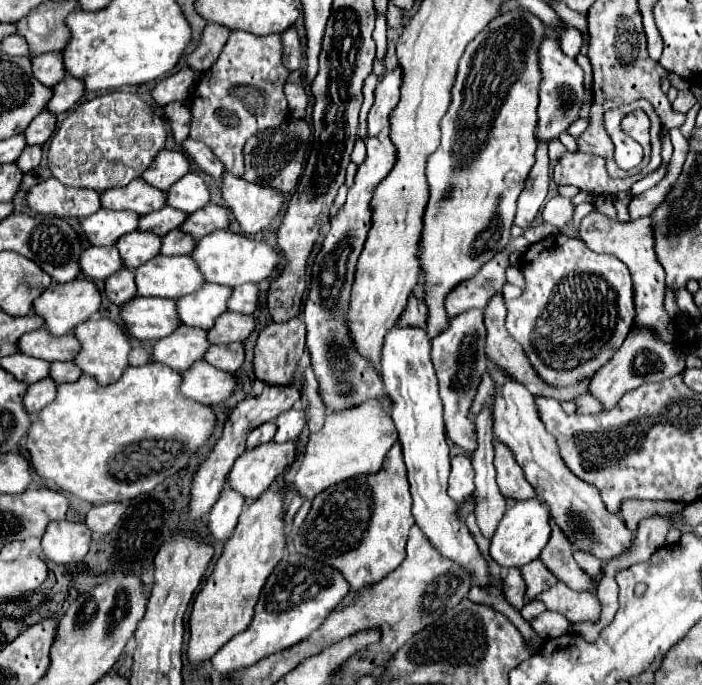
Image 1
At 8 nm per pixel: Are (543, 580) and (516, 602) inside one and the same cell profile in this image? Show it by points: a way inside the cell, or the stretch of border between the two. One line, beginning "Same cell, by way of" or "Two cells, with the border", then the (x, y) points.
Two cells, with the border (519, 570), (521, 572), (522, 578), (524, 579), (524, 582), (526, 583), (526, 600)

